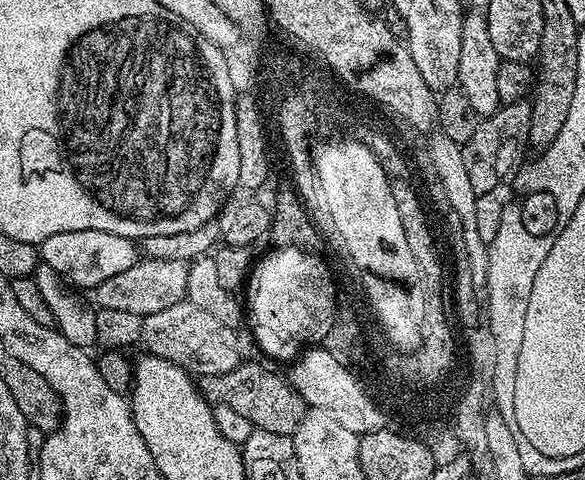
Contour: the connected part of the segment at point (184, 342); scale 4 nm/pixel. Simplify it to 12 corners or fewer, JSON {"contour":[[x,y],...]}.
{"contour":[[187,301],[143,316],[147,354],[196,377],[241,363],[236,327]]}

